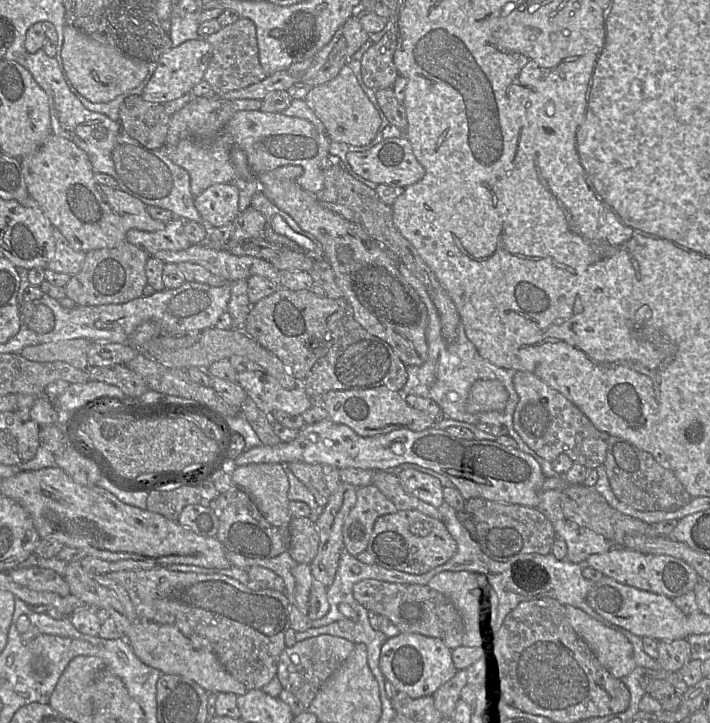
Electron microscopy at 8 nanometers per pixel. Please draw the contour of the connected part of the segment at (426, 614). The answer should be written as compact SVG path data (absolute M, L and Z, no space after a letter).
M365 579L353 586L353 596L368 611L387 617L401 633L440 639L450 650L462 645L464 622L453 603L428 585Z

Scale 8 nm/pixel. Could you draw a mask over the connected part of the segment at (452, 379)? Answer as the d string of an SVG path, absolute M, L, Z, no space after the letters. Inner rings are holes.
M400 262L398 268L404 274L403 278L418 293L420 299L425 304L428 313L428 325L426 329L428 357L420 366L406 367L408 379L401 390L403 397L407 395L416 395L429 398L436 402L442 409L444 416L450 419L471 423L473 425L489 424L504 427L508 431L507 435L516 441L518 449L532 456L541 465L541 463L534 457L535 454L525 446L522 442L522 438L513 427L513 414L519 398L513 385L513 377L517 371L498 367L481 357L474 344L466 336L461 320L456 340L453 342L446 341L442 335L438 310L425 286L413 275L413 273L411 273L403 262ZM481 379L498 380L503 384L509 394L509 399L504 410L477 414L468 413L466 411L465 404L470 388L475 381Z

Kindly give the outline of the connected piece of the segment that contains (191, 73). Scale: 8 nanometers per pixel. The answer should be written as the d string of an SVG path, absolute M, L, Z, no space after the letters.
M204 38L192 39L172 47L157 60L157 67L141 96L144 100L164 104L191 95L194 86L204 80L212 55L212 46Z

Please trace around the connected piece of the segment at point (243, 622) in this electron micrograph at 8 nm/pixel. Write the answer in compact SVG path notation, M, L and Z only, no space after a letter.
M155 566L153 568L144 570L117 571L102 575L107 575L109 578L113 579L126 589L136 612L141 618L150 622L168 624L177 627L191 641L195 648L206 649L213 652L224 668L235 679L241 682L248 691L253 689L262 689L274 677L277 676L278 661L281 653L286 648L285 633L290 628L289 599L285 594L270 588L263 590L251 590L247 587L247 585L242 584L238 580L218 573L201 574L193 572L171 571L167 568L167 566Z

